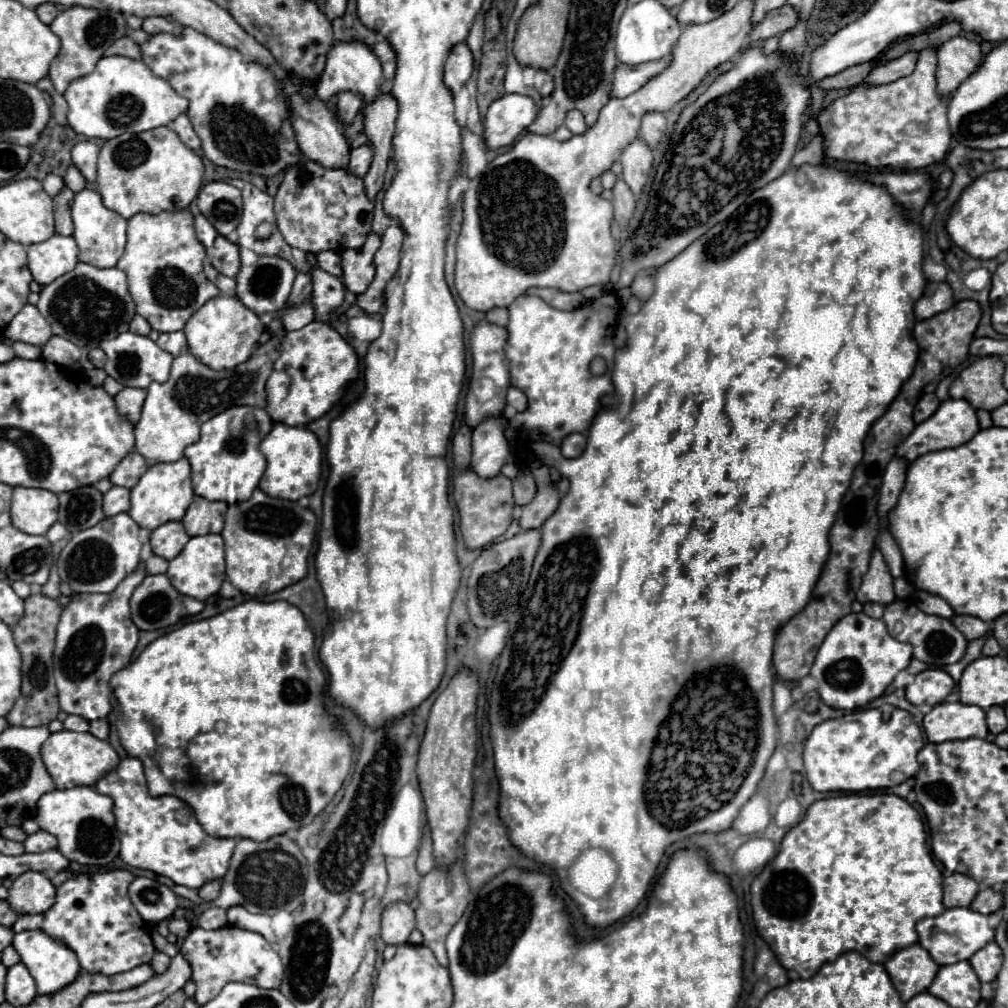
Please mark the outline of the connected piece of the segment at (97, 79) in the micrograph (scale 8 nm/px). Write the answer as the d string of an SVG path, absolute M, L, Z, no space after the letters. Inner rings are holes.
M103 57L93 73L75 79L65 99L69 105L67 121L71 129L87 139L115 139L121 133L141 133L169 125L175 117L187 111L189 103L165 79L153 75L143 63L127 57Z

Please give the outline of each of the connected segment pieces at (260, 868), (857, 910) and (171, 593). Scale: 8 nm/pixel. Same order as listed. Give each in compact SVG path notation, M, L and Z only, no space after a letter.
M277 835L263 843L253 839L239 839L229 871L223 877L223 891L219 899L211 901L211 905L223 909L241 905L249 913L265 913L265 915L295 911L303 901L305 877L307 877L307 861L299 851L297 843L287 835Z
M851 793L851 795L839 795L839 797L815 801L807 809L803 821L787 831L787 835L781 841L779 855L761 871L761 875L755 877L755 881L751 885L751 907L753 907L757 933L771 947L771 951L775 953L779 963L785 969L795 971L801 979L811 979L823 963L835 961L837 955L841 955L845 951L859 951L863 957L867 957L873 963L885 963L895 951L917 943L917 931L915 931L917 921L921 921L923 917L941 915L945 911L942 902L943 877L941 877L941 871L937 869L937 865L933 863L925 841L927 841L927 837L925 837L925 827L923 827L921 815L905 799L901 799L897 795L891 795L891 793L883 793L883 795L857 795L855 793L853 795Z
M147 575L145 581L133 591L133 597L131 597L131 619L143 631L153 631L153 629L163 629L163 627L175 625L179 619L197 615L201 611L203 611L203 601L191 599L191 597L175 591L175 587L171 587L167 575Z

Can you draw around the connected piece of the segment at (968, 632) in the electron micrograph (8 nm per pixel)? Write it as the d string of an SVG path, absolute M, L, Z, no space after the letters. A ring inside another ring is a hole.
M953 615L951 623L955 623L955 627L965 635L967 641L979 639L979 637L987 635L987 631L989 631L989 625L985 621L971 617L971 615Z

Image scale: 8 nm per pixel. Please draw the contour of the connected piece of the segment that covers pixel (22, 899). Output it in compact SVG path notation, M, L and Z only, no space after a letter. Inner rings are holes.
M27 871L13 881L7 901L17 915L39 915L55 903L55 887L43 873Z

